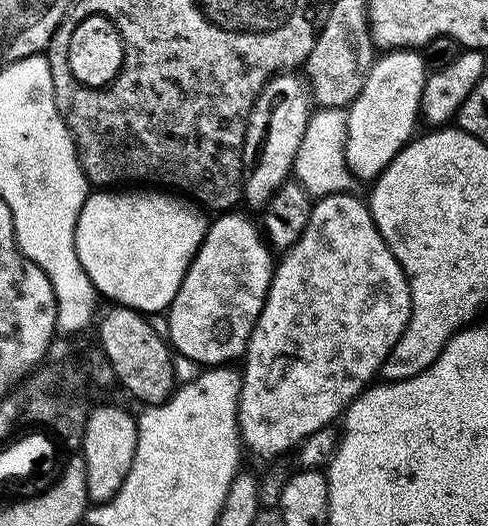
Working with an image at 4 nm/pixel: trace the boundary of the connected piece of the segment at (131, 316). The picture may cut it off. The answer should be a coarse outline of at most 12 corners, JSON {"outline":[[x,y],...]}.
{"outline":[[134,308],[101,319],[98,347],[141,404],[178,386],[165,336]]}

